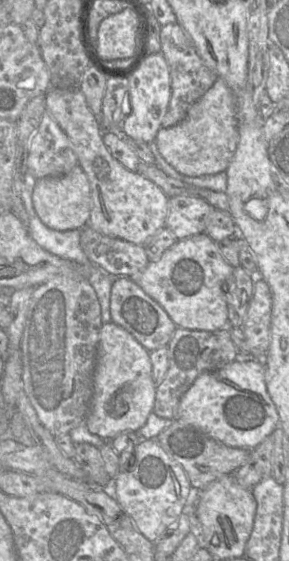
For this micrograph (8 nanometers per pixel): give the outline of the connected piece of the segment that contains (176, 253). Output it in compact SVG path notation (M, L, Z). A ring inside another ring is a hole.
M201 233L178 240L164 252L159 261L150 262L143 272L129 278L161 305L177 327L212 332L221 330L229 324L228 308L222 286L233 269L223 258L217 243L205 233Z

